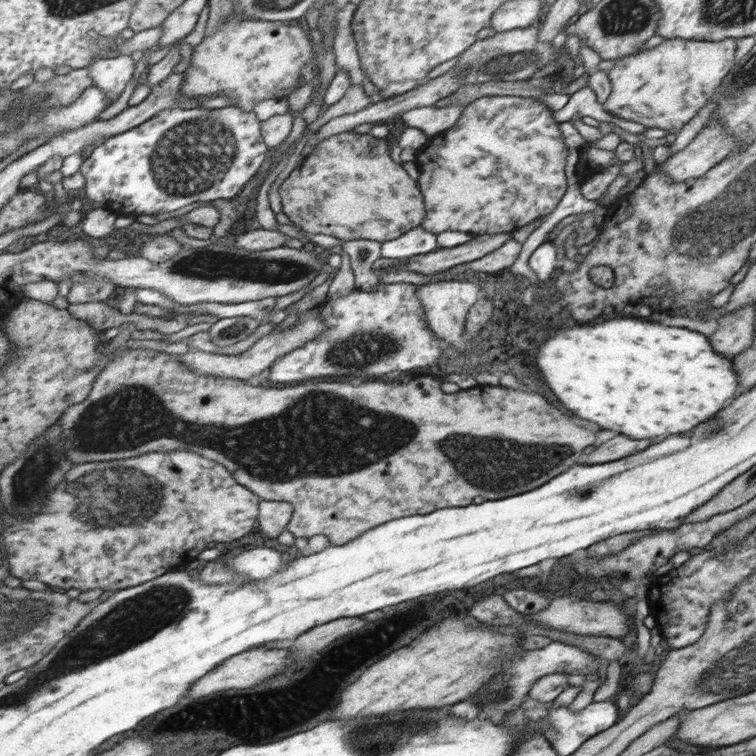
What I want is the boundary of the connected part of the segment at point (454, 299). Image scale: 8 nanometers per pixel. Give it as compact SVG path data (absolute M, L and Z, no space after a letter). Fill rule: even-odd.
M437 281L415 286L416 296L420 298L421 305L425 306L426 324L433 332L437 333L438 339L444 339L450 343L457 340L464 327L464 321L469 308L477 300L479 288L477 284L466 281Z

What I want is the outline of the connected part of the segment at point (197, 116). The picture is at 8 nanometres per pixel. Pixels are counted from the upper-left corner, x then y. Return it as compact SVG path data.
M235 105L216 109L200 107L192 109L166 108L153 118L147 119L147 122L143 122L131 130L105 140L86 158L80 171L86 178L85 194L88 200L94 200L99 202L99 204L103 204L103 208L114 211L118 216L139 216L140 214L154 216L155 214L167 214L167 212L181 210L181 208L191 206L195 202L209 202L211 204L214 200L229 199L241 194L241 188L245 186L245 182L249 182L251 176L259 170L261 162L265 160L265 152L267 152L267 148L265 148L265 144L261 140L261 124L252 111L244 111L240 106Z

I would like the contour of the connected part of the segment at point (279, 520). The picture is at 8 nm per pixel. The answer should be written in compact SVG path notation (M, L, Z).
M262 500L257 512L259 530L268 538L275 539L281 530L286 528L292 512L293 506L288 502Z

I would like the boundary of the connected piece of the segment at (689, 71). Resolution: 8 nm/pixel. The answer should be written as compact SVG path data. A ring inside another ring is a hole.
M735 38L717 41L664 39L652 48L615 61L607 73L611 86L602 109L646 129L661 128L676 133L714 99L713 92L726 81L737 61Z

